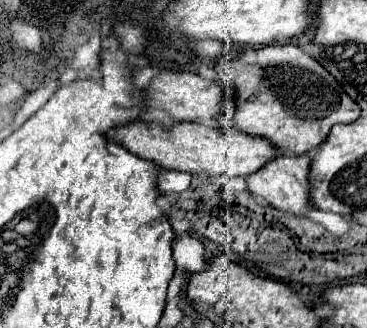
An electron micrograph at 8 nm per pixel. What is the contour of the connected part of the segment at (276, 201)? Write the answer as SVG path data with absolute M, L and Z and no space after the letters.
M307 154L301 156L283 156L283 158L275 158L273 162L269 162L269 166L263 166L261 170L257 170L257 174L249 174L247 184L249 184L249 192L255 196L265 198L273 208L301 216L309 210L313 210L311 204L311 196L309 196L309 170L311 170L311 158Z

